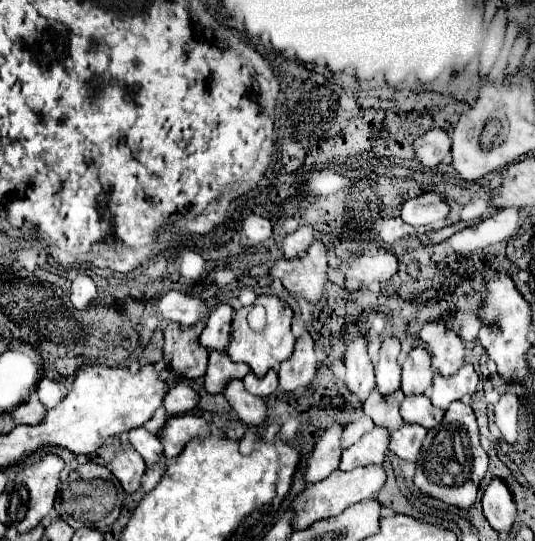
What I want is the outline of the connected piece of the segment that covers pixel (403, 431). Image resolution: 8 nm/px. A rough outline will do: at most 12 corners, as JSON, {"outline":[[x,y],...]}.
{"outline":[[405,423],[391,431],[389,451],[417,461],[427,429]]}

